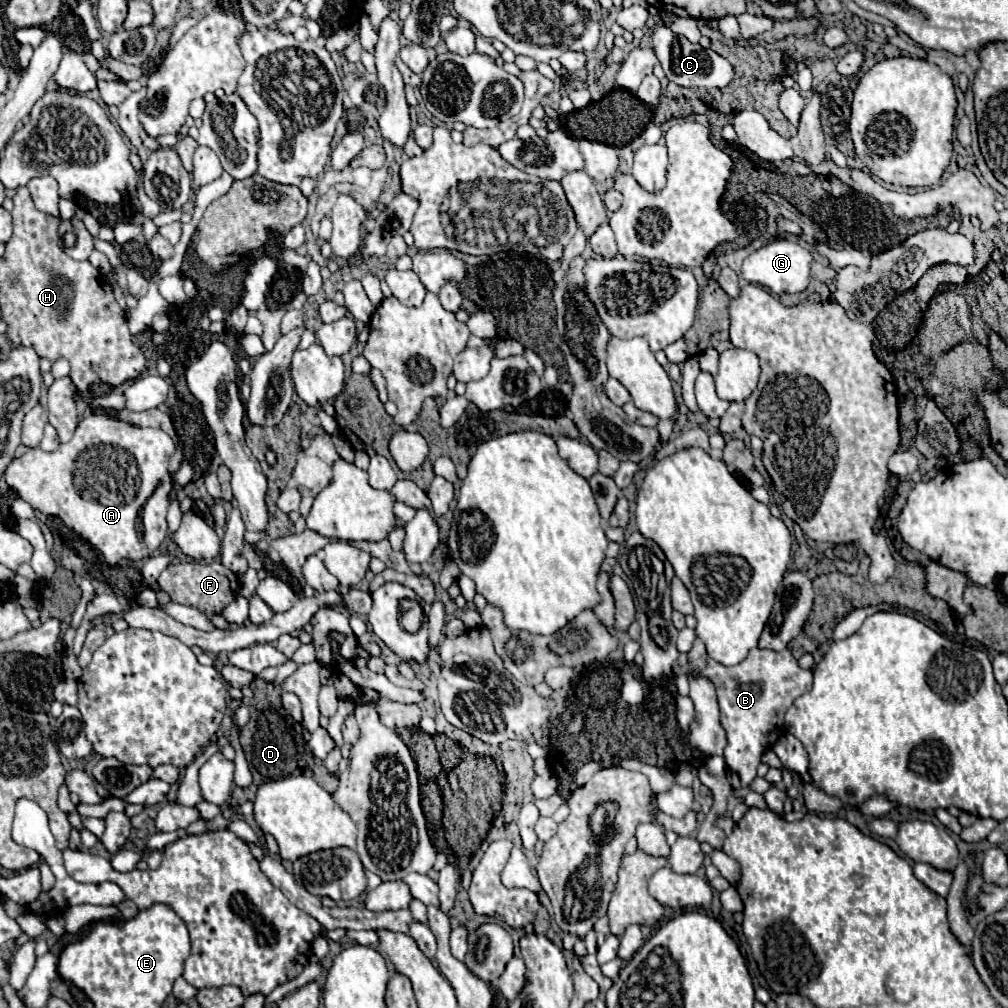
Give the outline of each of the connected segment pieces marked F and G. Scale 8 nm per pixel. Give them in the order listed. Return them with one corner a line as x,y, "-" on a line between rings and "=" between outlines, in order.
188,562
188,564
170,564
158,578
158,584
164,592
170,594
172,602
186,604
198,608
202,614
212,618
214,614
220,614
236,596
236,590
230,582
230,572
220,562
212,564
200,564
200,562
=
776,240
776,242
770,242
770,244
754,250
744,260
742,278
748,280
748,282
766,286
774,294
782,294
782,292
794,294
794,292
802,292
808,286
810,264
812,264
812,256
802,246
798,246
796,242
788,242
788,240

